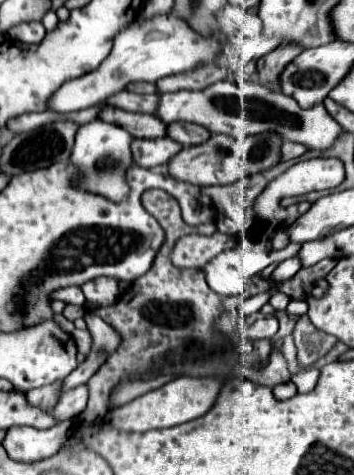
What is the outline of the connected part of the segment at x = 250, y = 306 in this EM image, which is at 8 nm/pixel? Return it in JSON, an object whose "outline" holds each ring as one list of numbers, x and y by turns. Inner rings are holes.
{"outline":[[265,292,265,294,257,294,257,296,245,298,243,304,239,306,239,314,241,314,241,316,251,316,251,314,259,312,259,308,261,308,263,304,267,304,267,300,271,298,271,294,273,294,273,292]]}

